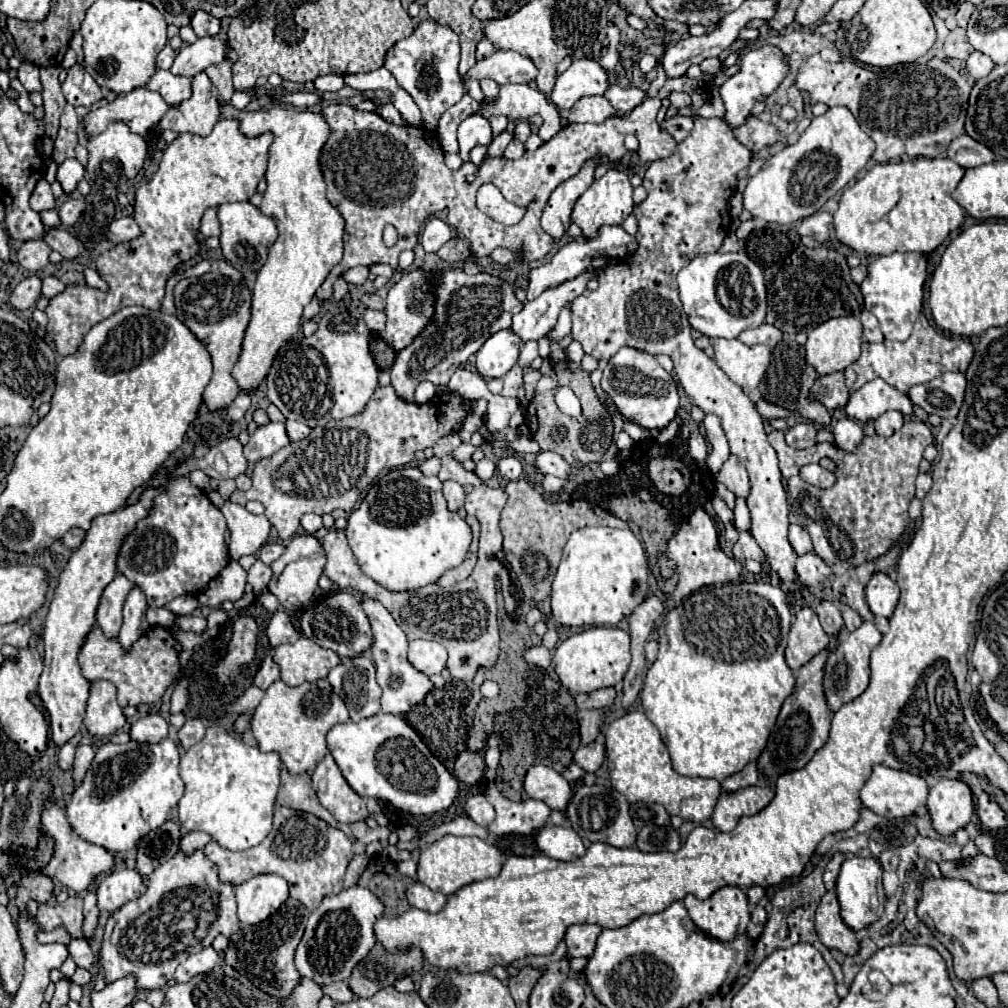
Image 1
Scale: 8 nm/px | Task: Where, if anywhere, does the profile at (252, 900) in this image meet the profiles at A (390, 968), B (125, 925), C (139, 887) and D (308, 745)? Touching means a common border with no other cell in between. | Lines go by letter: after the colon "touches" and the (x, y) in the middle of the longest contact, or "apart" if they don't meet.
A: apart
B: touches (236, 905)
C: apart
D: apart

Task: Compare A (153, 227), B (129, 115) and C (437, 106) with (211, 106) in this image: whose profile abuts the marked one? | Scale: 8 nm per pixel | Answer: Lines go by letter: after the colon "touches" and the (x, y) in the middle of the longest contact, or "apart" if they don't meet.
A: touches (198, 134)
B: touches (165, 114)
C: apart

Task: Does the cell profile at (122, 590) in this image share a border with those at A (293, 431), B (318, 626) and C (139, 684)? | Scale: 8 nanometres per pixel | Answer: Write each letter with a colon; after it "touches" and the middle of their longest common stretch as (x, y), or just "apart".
A: apart
B: apart
C: touches (104, 633)

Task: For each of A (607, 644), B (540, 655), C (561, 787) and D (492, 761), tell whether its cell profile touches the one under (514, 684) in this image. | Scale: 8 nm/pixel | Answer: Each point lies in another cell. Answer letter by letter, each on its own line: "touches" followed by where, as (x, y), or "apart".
A: touches (566, 688)
B: touches (530, 663)
C: touches (537, 764)
D: touches (499, 743)

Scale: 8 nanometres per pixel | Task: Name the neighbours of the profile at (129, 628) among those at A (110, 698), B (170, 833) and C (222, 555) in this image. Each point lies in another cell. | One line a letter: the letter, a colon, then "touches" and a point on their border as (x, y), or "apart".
A: apart
B: apart
C: touches (143, 594)

